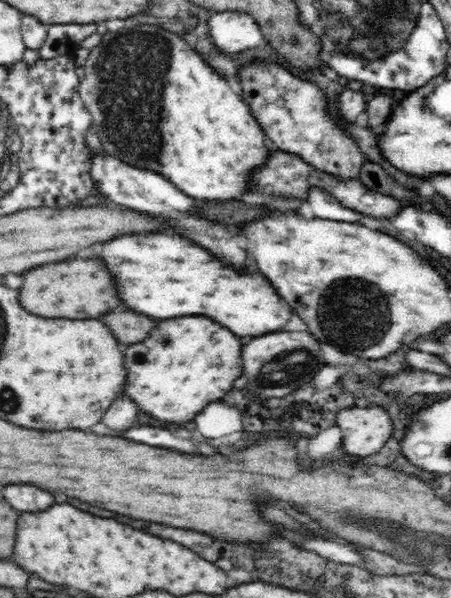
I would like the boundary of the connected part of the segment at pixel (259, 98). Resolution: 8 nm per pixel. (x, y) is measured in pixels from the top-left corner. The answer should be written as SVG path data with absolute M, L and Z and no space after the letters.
M266 61L241 66L237 78L242 87L241 94L247 98L251 111L275 148L297 155L311 167L328 172L338 180L360 178L359 172L367 156L331 118L329 97L315 88L314 82L293 76L281 64Z

